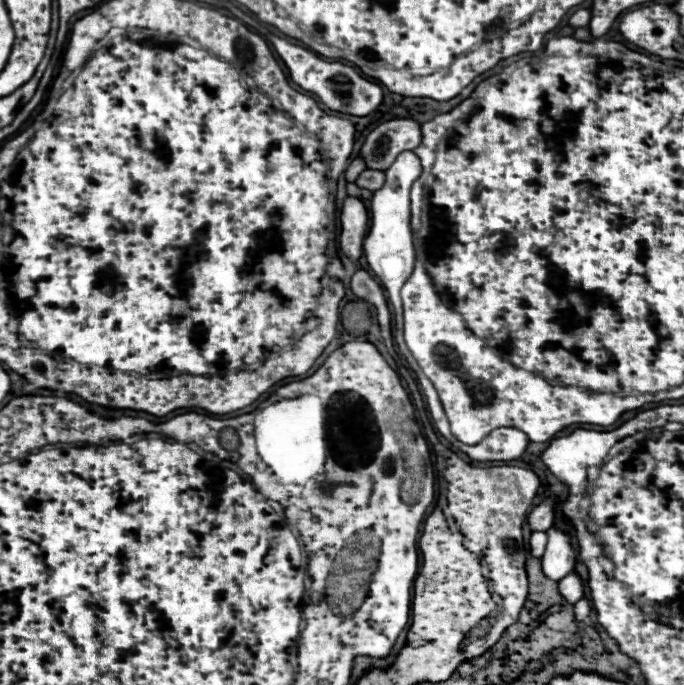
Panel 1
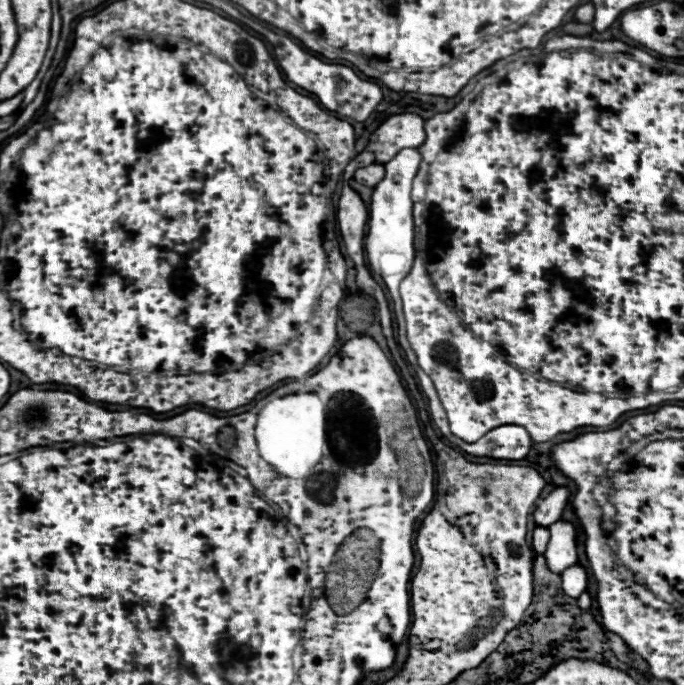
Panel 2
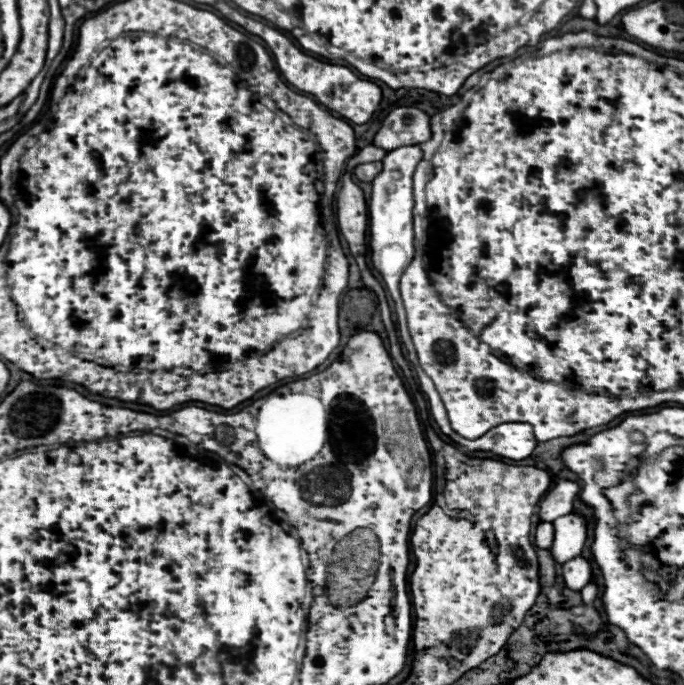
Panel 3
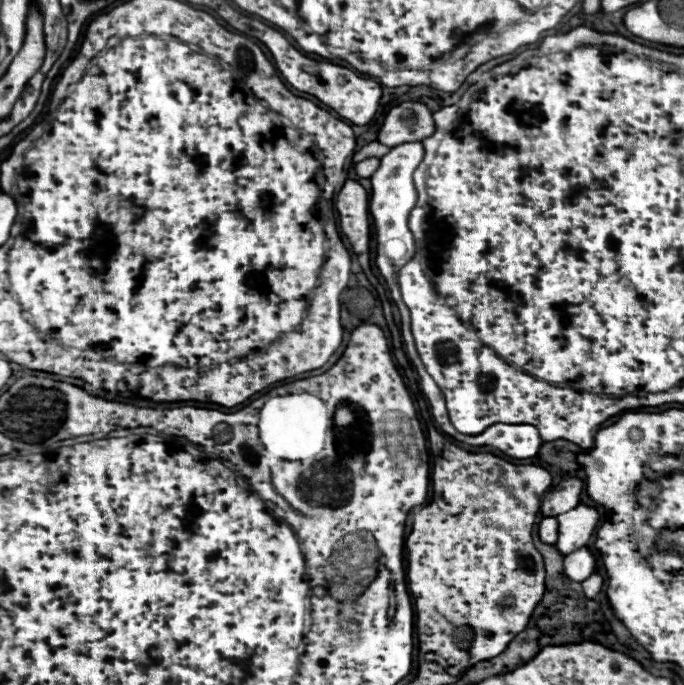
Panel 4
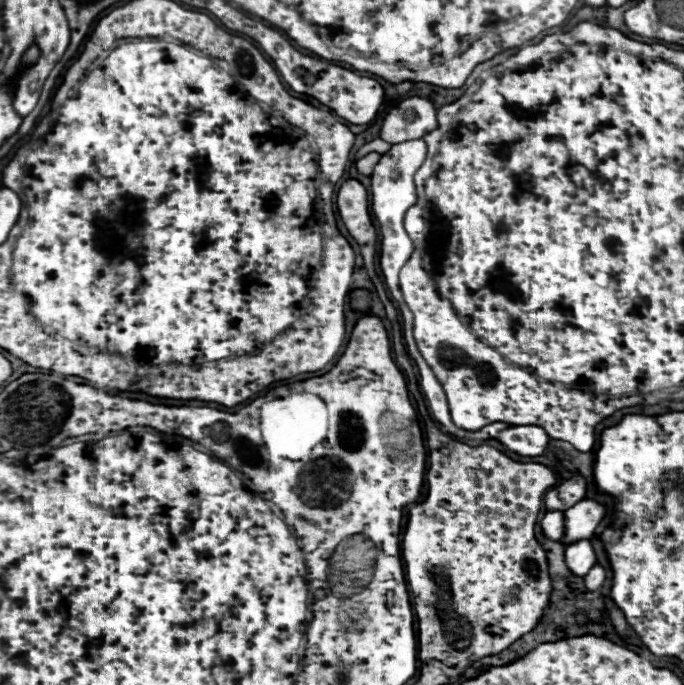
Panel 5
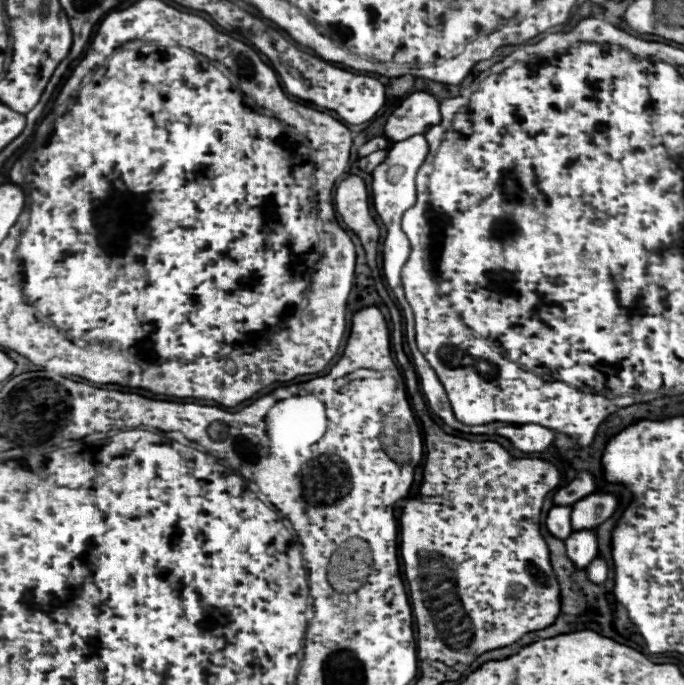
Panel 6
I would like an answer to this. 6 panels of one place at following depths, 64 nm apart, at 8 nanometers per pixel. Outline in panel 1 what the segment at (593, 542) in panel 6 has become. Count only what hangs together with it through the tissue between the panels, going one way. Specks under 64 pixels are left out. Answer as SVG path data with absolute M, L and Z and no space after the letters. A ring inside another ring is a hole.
M570 572L568 576L564 576L558 584L558 592L570 602L576 604L582 596L584 596L584 582L576 572Z

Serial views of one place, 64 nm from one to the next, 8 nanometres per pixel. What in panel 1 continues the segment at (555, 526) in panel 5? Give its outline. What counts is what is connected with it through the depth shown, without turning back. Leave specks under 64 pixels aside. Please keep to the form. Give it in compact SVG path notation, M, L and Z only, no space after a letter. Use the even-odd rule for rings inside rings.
M534 532L534 534L530 536L530 554L540 558L540 556L544 554L546 540L548 540L548 534L546 534L546 532Z

